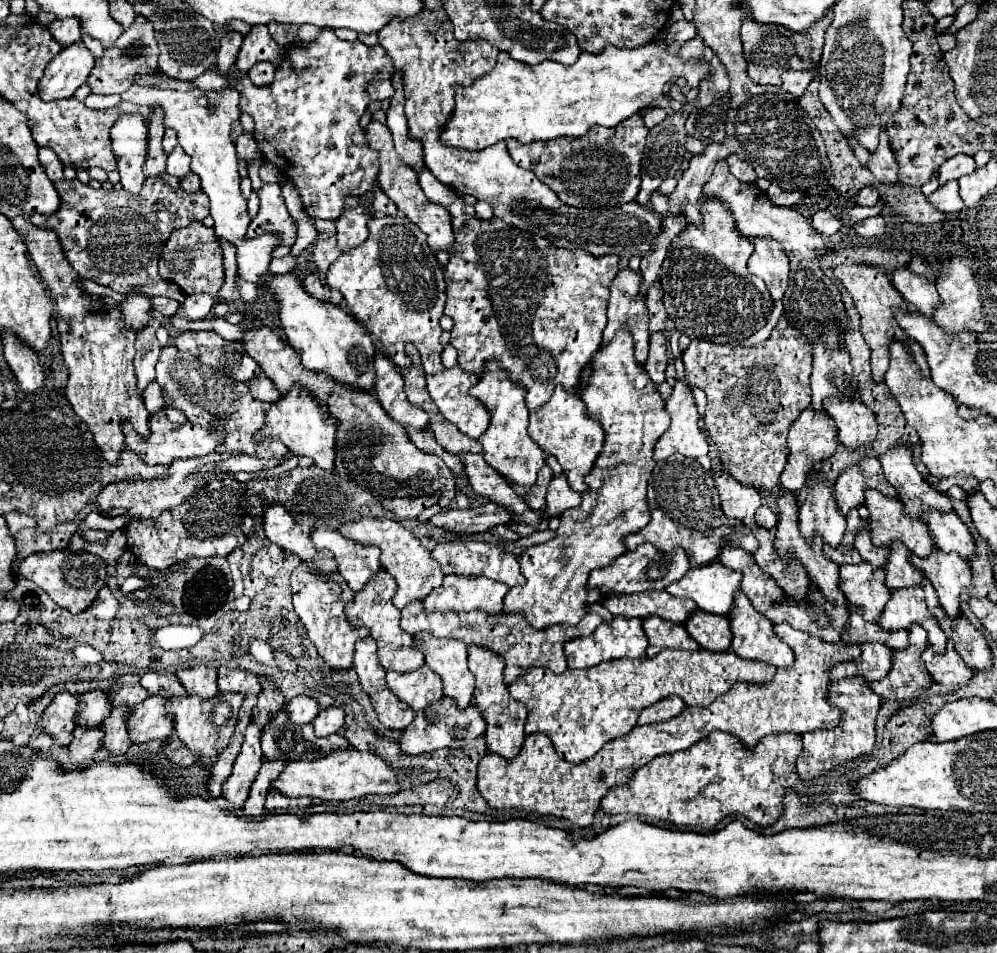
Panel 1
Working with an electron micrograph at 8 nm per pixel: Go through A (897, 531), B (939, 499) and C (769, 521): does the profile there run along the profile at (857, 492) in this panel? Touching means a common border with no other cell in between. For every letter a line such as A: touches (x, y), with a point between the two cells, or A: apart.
A: touches (879, 491)
B: touches (885, 477)
C: apart

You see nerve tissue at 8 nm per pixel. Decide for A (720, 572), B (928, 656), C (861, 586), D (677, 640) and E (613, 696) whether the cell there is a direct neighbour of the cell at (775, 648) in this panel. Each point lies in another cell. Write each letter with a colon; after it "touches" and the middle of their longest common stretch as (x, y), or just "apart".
A: touches (733, 601)
B: apart
C: apart
D: apart
E: touches (752, 660)

